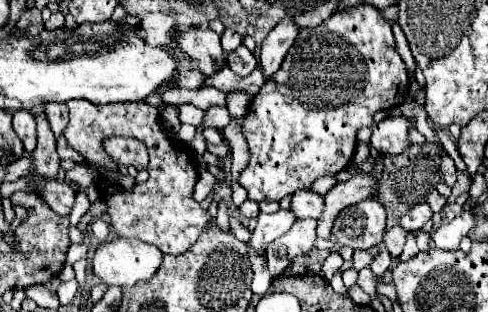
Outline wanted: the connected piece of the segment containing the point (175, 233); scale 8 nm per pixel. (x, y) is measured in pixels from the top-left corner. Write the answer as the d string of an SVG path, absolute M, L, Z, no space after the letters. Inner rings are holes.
M71 99L65 103L69 107L69 125L65 129L67 143L83 155L89 167L101 167L105 171L97 173L97 187L107 203L107 213L111 217L111 225L119 237L141 239L161 249L167 255L185 253L201 235L203 227L209 221L209 213L201 209L201 205L193 199L195 183L197 183L197 161L191 149L179 145L165 129L161 121L161 113L157 107L147 101L137 103L113 103L113 105L93 105L85 99ZM107 137L135 137L147 145L149 151L149 179L145 183L133 185L133 189L125 189L113 177L119 173L117 163L105 155L101 149L101 141Z

